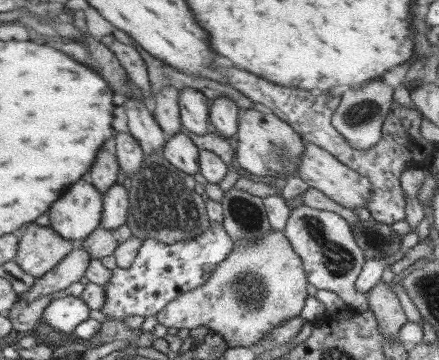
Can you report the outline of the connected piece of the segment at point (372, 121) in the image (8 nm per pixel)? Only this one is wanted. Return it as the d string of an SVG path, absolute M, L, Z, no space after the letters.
M377 78L375 81L361 85L359 89L348 89L341 93L341 100L330 118L331 126L340 132L351 148L367 150L382 135L382 123L389 112L392 100L392 89Z

